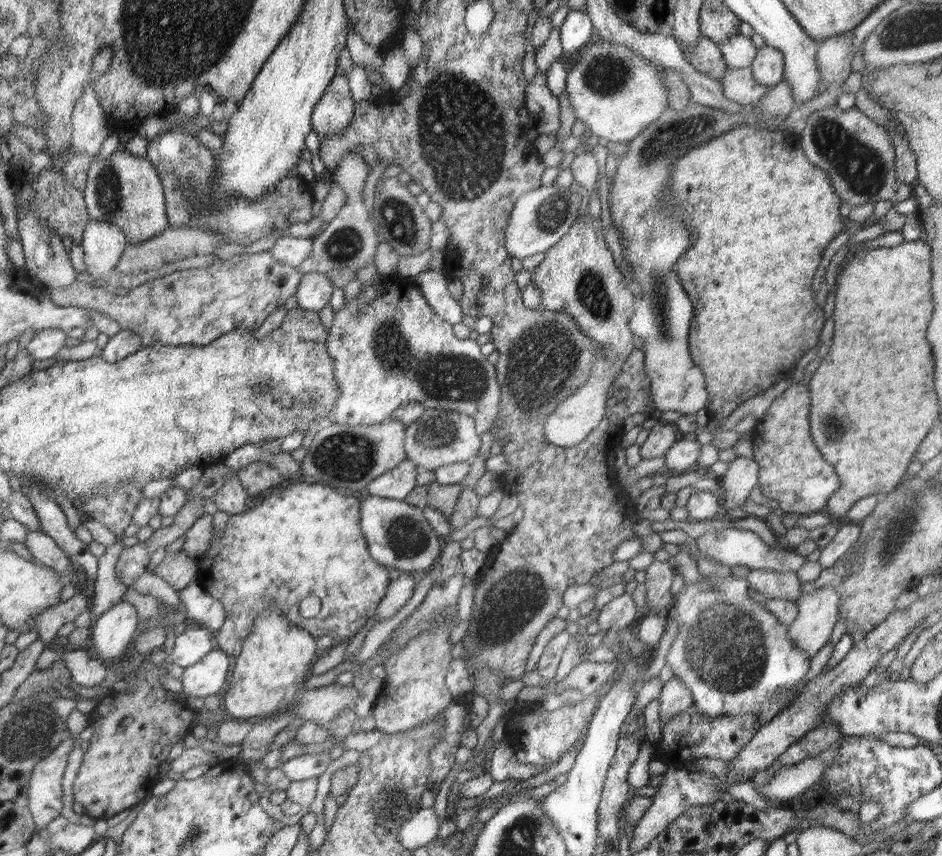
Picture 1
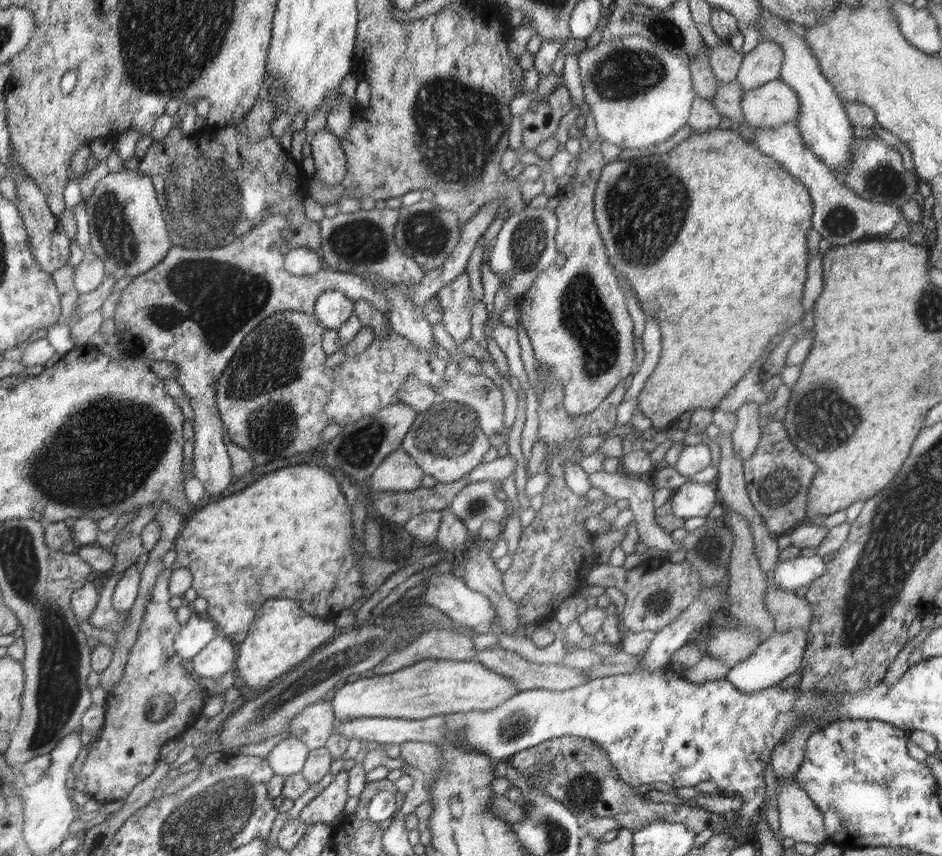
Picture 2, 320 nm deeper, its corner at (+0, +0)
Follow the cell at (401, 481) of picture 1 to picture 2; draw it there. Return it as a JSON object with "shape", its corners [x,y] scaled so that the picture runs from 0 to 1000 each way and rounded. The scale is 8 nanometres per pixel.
{"shape":[[[426,522],[408,535],[408,540],[394,555],[390,575],[436,574],[448,569],[451,556],[445,542]]]}

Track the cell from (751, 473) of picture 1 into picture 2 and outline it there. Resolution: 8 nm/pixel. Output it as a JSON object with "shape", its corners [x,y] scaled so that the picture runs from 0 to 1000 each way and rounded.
{"shape":[[[794,470],[781,480],[781,500],[775,508],[779,518],[779,528],[788,540],[798,535],[804,527],[805,516],[808,512],[807,481],[805,472]]]}

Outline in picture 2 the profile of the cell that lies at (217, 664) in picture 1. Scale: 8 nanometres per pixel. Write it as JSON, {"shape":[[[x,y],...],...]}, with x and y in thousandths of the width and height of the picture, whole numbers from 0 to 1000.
{"shape":[[[231,739],[208,766],[203,769],[208,787],[219,796],[227,797],[238,791],[248,778],[251,757],[246,746]]]}

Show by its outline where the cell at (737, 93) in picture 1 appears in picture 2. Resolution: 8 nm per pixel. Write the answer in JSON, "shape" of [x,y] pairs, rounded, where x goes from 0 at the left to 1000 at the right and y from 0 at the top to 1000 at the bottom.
{"shape":[[[828,91],[818,93],[800,105],[790,105],[787,127],[791,138],[791,145],[798,150],[826,150],[838,143],[846,143],[849,131],[849,118],[845,106]]]}

